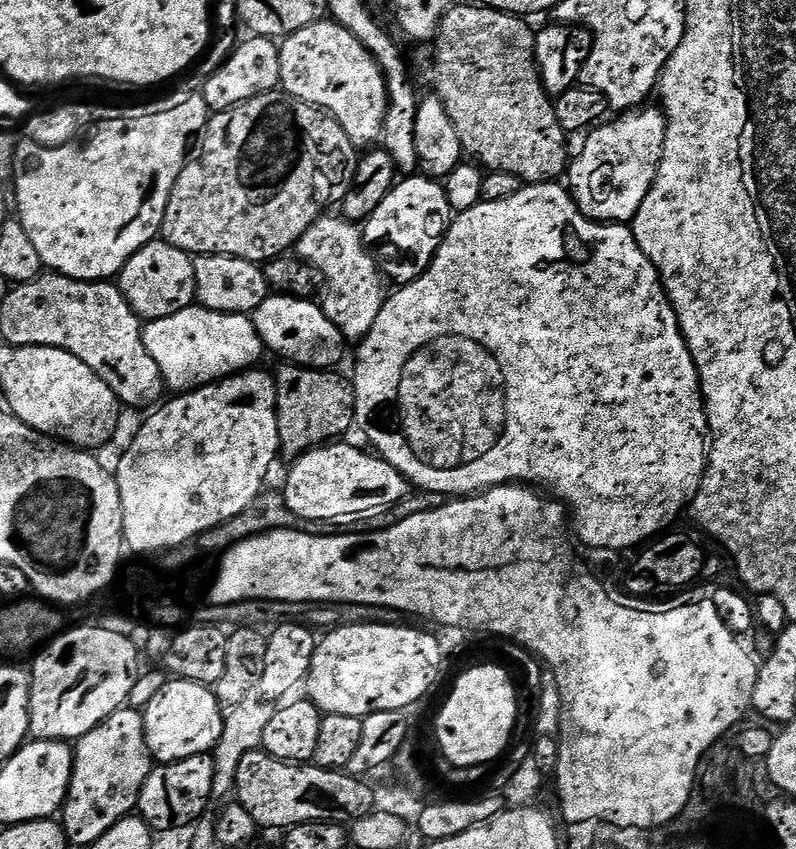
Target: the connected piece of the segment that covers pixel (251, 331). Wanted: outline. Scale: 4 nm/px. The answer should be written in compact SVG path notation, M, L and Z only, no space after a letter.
M199 306L170 314L170 318L147 321L142 335L146 350L158 362L165 385L176 394L191 392L251 369L255 365L252 363L266 352L248 316L222 314Z

